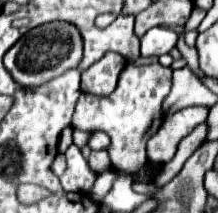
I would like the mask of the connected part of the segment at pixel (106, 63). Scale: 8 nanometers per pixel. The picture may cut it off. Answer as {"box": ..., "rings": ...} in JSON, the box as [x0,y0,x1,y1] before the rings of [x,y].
{"box":[82,53,126,95],"rings":[[[108,53],[98,63],[82,73],[82,91],[84,93],[98,93],[110,95],[116,89],[118,75],[124,69],[126,59],[118,53]]]}

